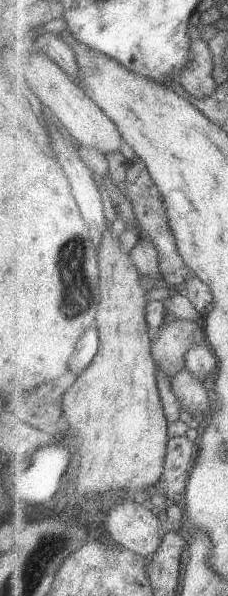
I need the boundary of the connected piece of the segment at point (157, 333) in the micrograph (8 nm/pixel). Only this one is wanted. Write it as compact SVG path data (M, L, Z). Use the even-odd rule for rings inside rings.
M175 316L175 320L162 322L156 330L151 330L153 357L166 377L173 380L180 373L180 369L186 367L188 349L194 347L196 343L204 344L206 335L203 330L203 322L179 319L177 316Z

